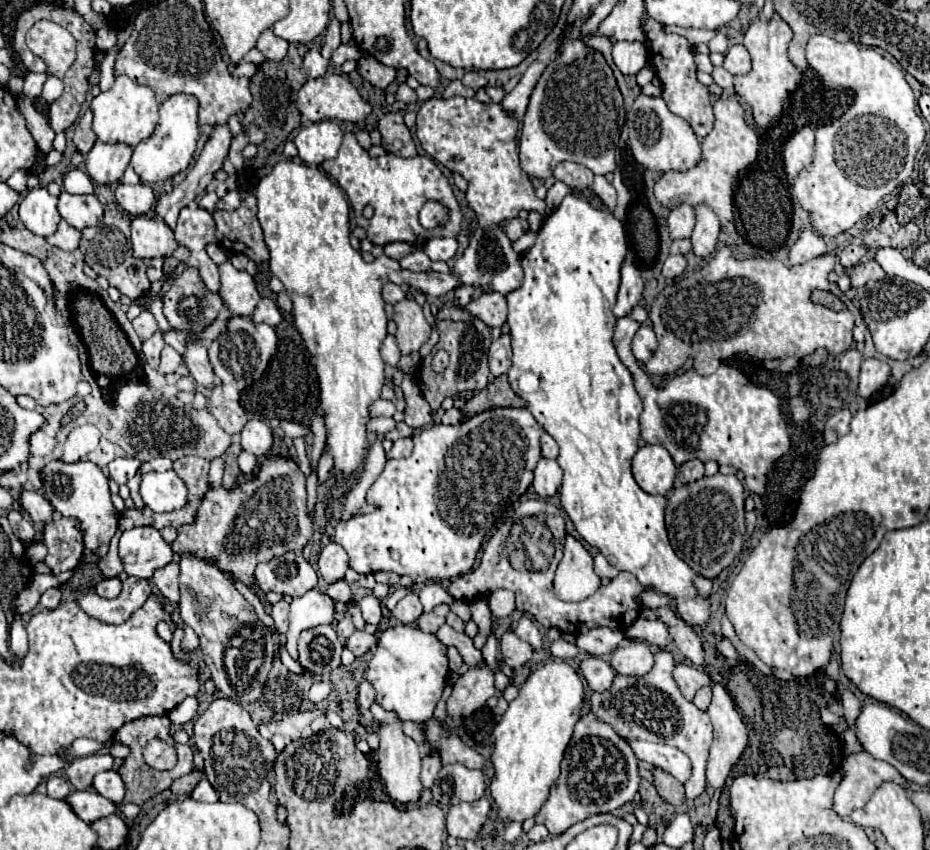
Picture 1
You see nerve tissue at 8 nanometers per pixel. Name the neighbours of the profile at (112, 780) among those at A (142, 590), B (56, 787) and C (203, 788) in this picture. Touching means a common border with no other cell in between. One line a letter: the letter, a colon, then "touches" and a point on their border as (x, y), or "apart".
A: apart
B: apart
C: apart

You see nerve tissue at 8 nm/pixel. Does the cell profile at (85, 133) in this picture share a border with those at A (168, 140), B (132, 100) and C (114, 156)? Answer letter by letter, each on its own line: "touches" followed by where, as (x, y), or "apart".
A: apart
B: touches (92, 122)
C: touches (90, 149)

